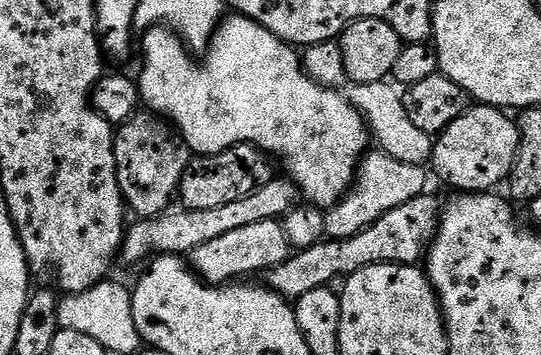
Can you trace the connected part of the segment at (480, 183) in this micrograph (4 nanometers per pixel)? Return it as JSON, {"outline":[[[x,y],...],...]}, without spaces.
{"outline":[[[482,104],[472,105],[467,111],[465,111],[460,118],[457,120],[453,120],[453,124],[449,124],[449,128],[445,128],[443,133],[438,135],[434,139],[433,142],[433,166],[436,166],[439,169],[439,174],[444,178],[447,182],[452,182],[456,187],[454,188],[459,192],[491,192],[496,189],[495,185],[498,184],[499,181],[506,179],[508,175],[510,175],[512,166],[515,165],[515,157],[517,156],[517,152],[519,151],[519,128],[514,117],[510,118],[510,113],[504,112],[502,109],[493,107],[493,106],[485,106]]]}

